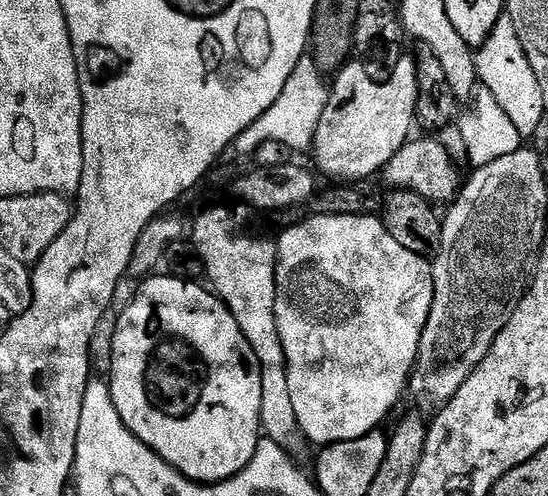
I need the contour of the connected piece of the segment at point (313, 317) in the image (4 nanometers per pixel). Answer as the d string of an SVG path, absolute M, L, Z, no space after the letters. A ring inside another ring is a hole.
M368 212L357 216L307 216L288 225L287 231L277 238L275 252L275 319L277 320L277 336L281 336L281 348L287 361L289 376L289 397L293 399L293 412L297 412L299 433L308 443L316 442L322 448L341 441L357 440L371 430L378 430L382 422L391 414L391 409L399 402L403 390L408 389L411 371L419 359L421 336L425 332L425 324L429 320L429 312L433 308L435 288L433 282L433 265L426 257L409 252L404 245L393 240L382 217Z

